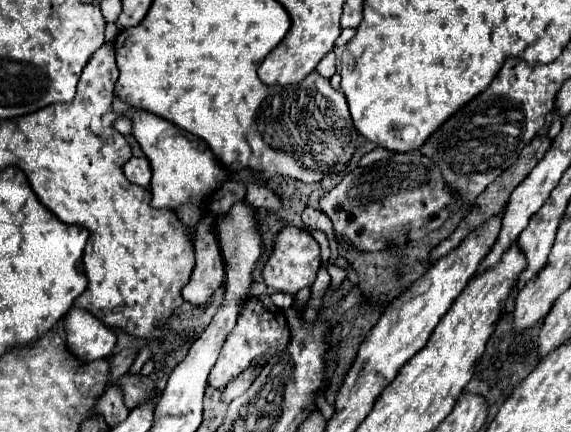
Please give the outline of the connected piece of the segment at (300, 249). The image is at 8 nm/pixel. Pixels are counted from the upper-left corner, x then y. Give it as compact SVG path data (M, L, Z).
M286 226L284 230L280 230L278 238L276 238L276 246L264 266L264 280L266 284L276 290L276 292L288 292L292 296L296 296L302 288L308 288L314 284L316 280L316 272L320 266L320 248L318 242L310 236L308 230L302 228L294 228L294 226Z

